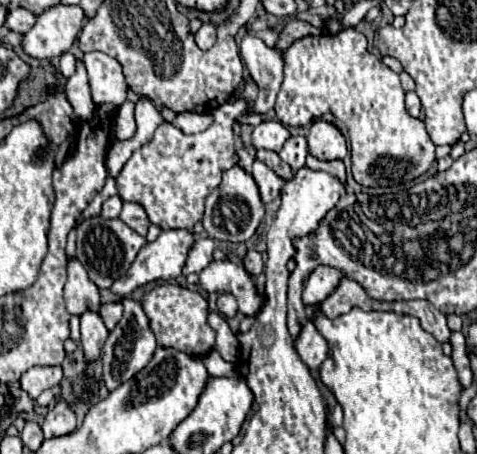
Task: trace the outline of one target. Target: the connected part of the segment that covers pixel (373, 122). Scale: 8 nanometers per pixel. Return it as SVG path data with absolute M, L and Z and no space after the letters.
M344 28L338 34L304 36L282 50L284 82L276 98L276 116L284 126L306 126L326 108L342 120L350 132L352 144L352 176L362 186L398 186L424 174L434 164L434 144L422 120L408 116L404 108L404 90L400 78L366 50L366 36L354 28Z

